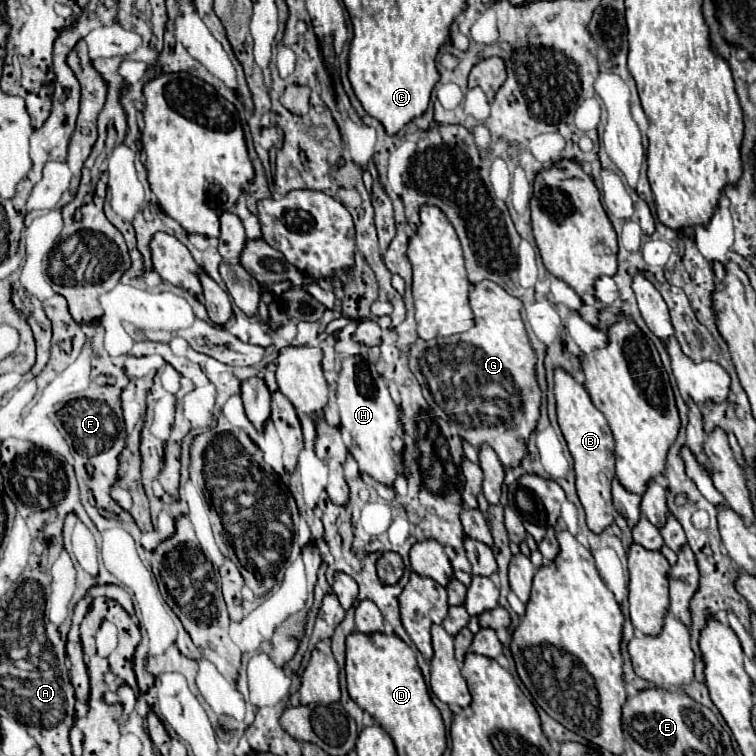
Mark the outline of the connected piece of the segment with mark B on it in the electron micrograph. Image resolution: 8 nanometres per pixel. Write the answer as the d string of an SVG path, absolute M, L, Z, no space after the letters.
M555 369L555 403L557 403L557 423L567 441L569 453L575 467L575 487L579 501L583 503L587 525L593 533L601 533L613 523L613 503L611 503L611 479L615 475L615 455L613 455L613 435L603 413L591 403L585 387L577 383L565 369Z

